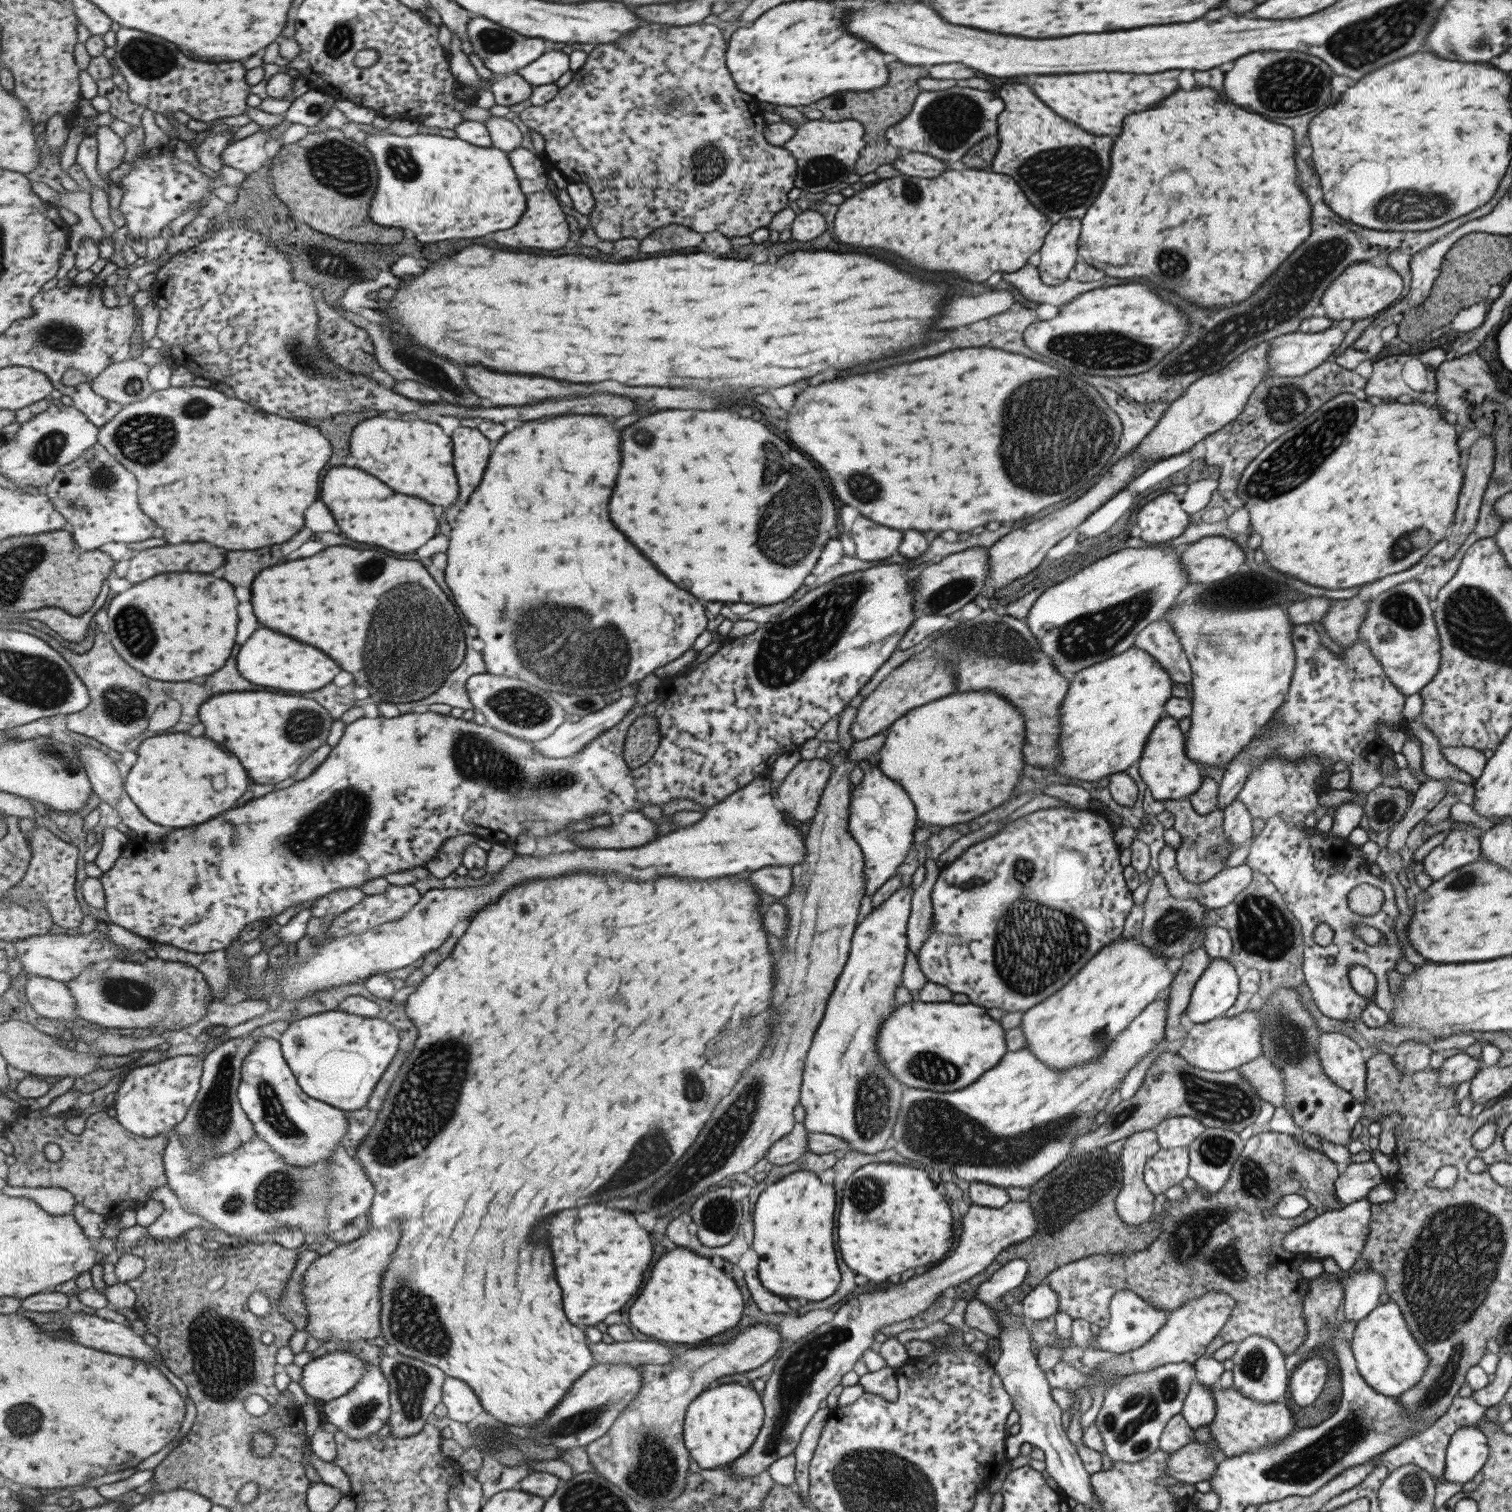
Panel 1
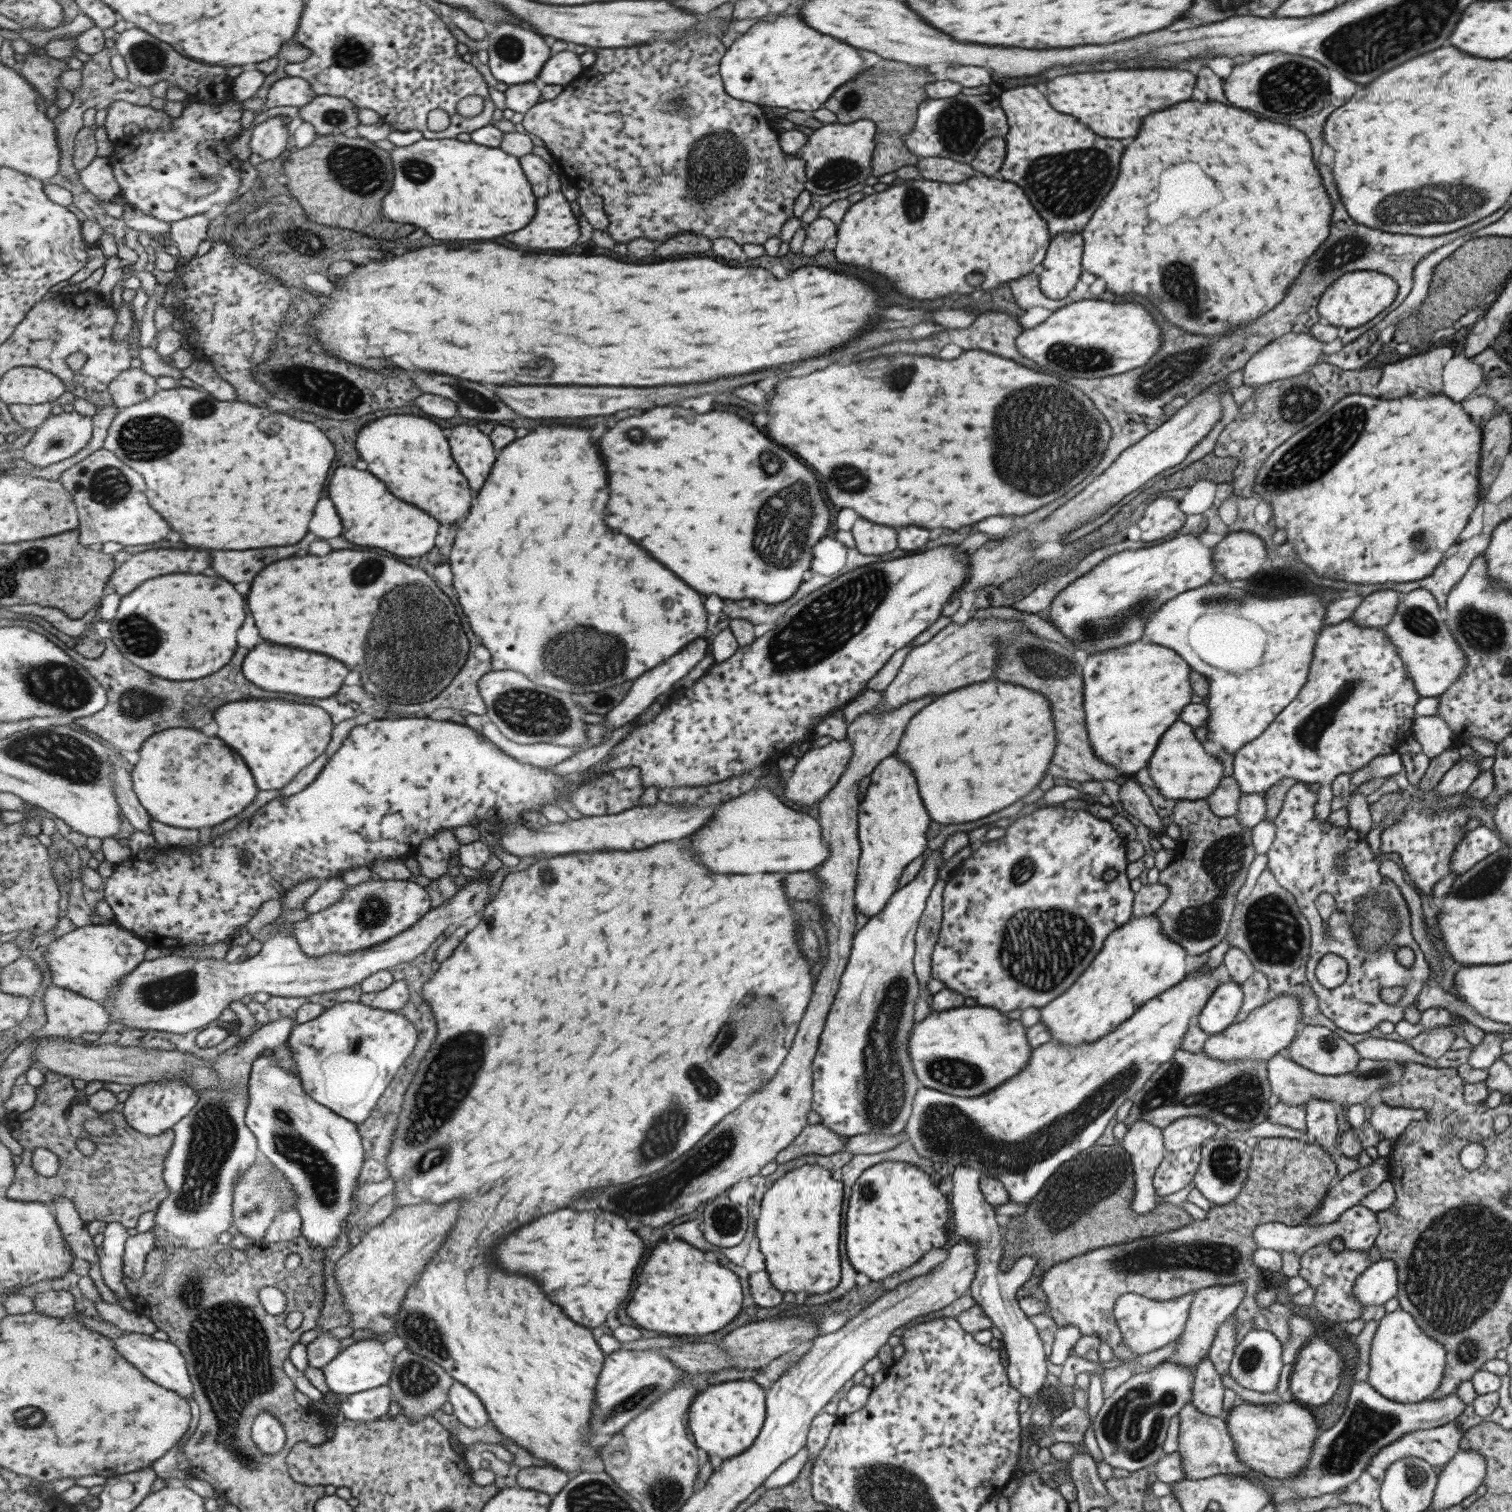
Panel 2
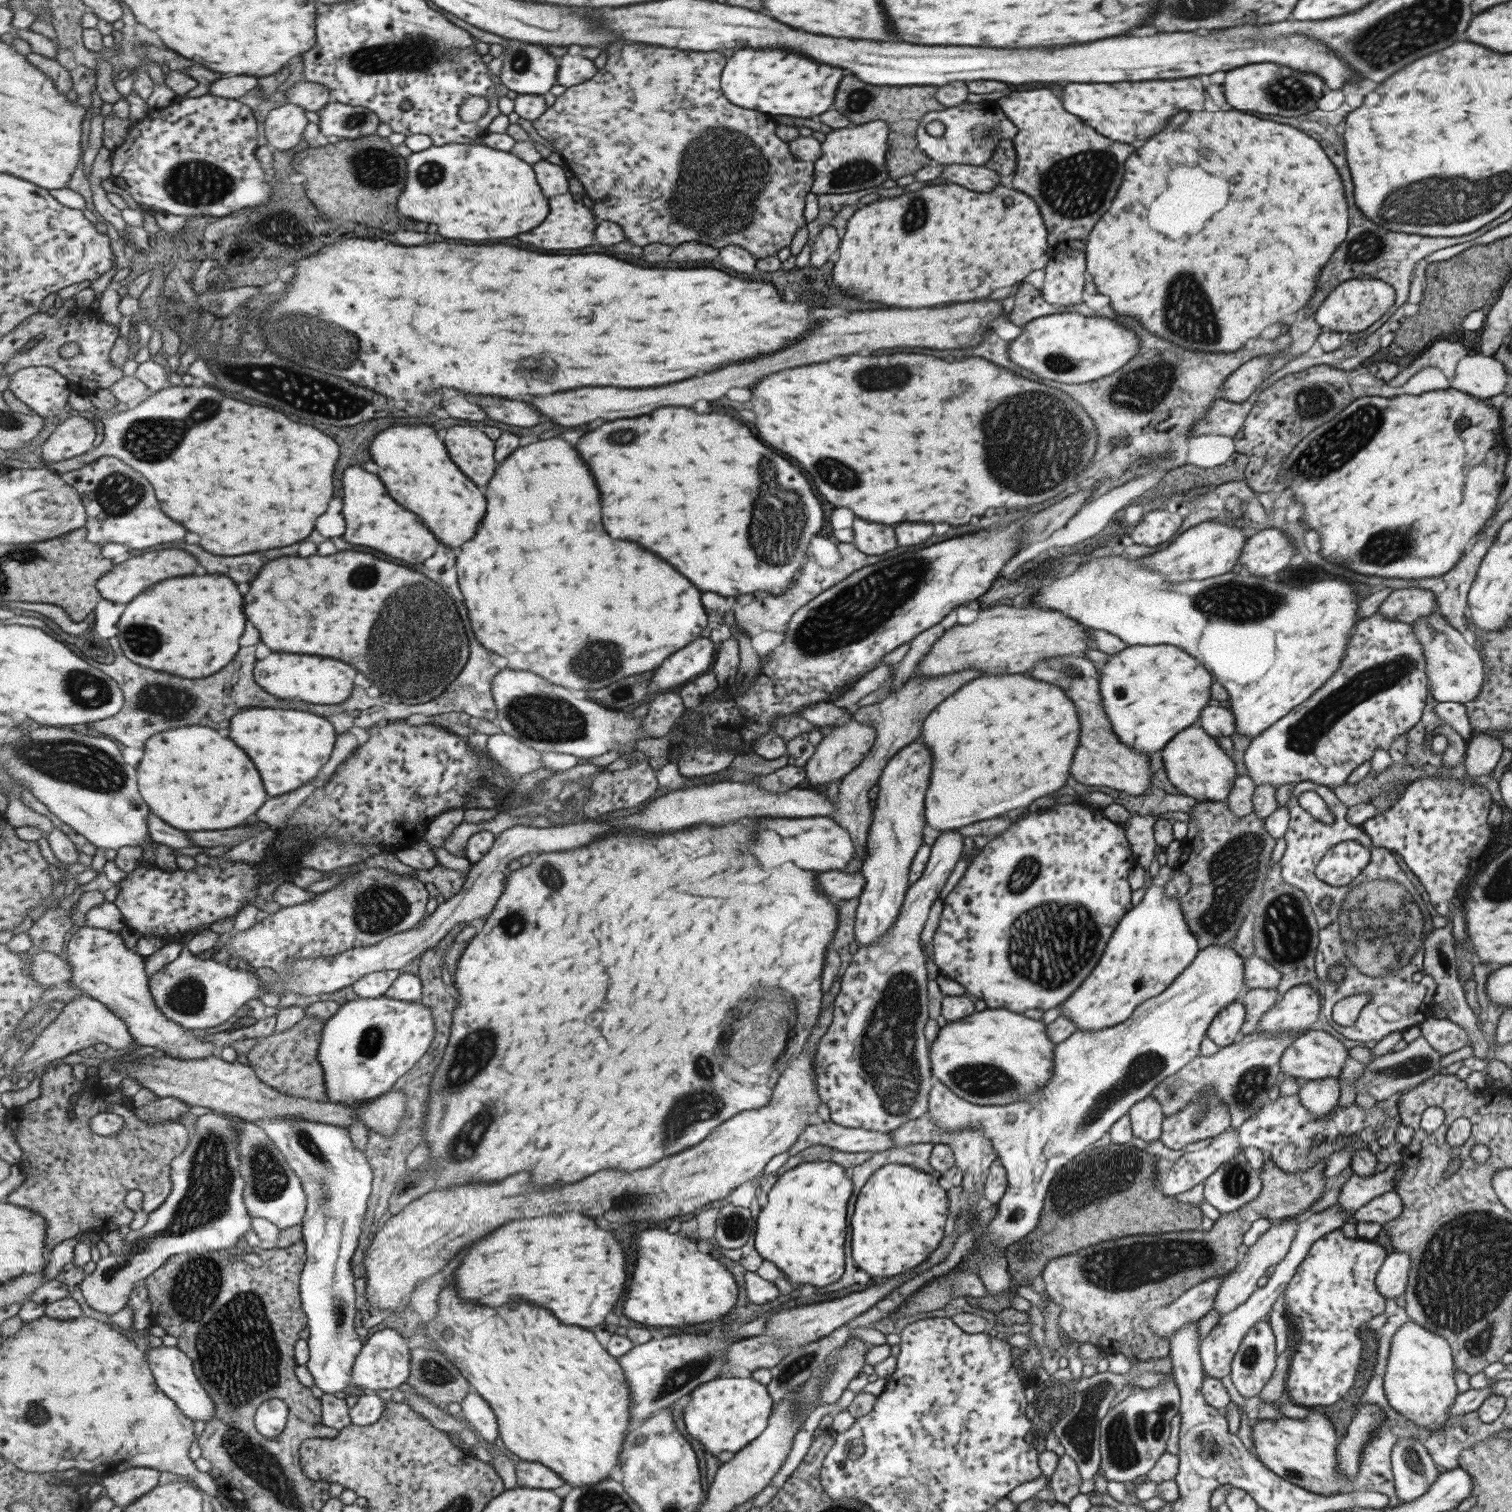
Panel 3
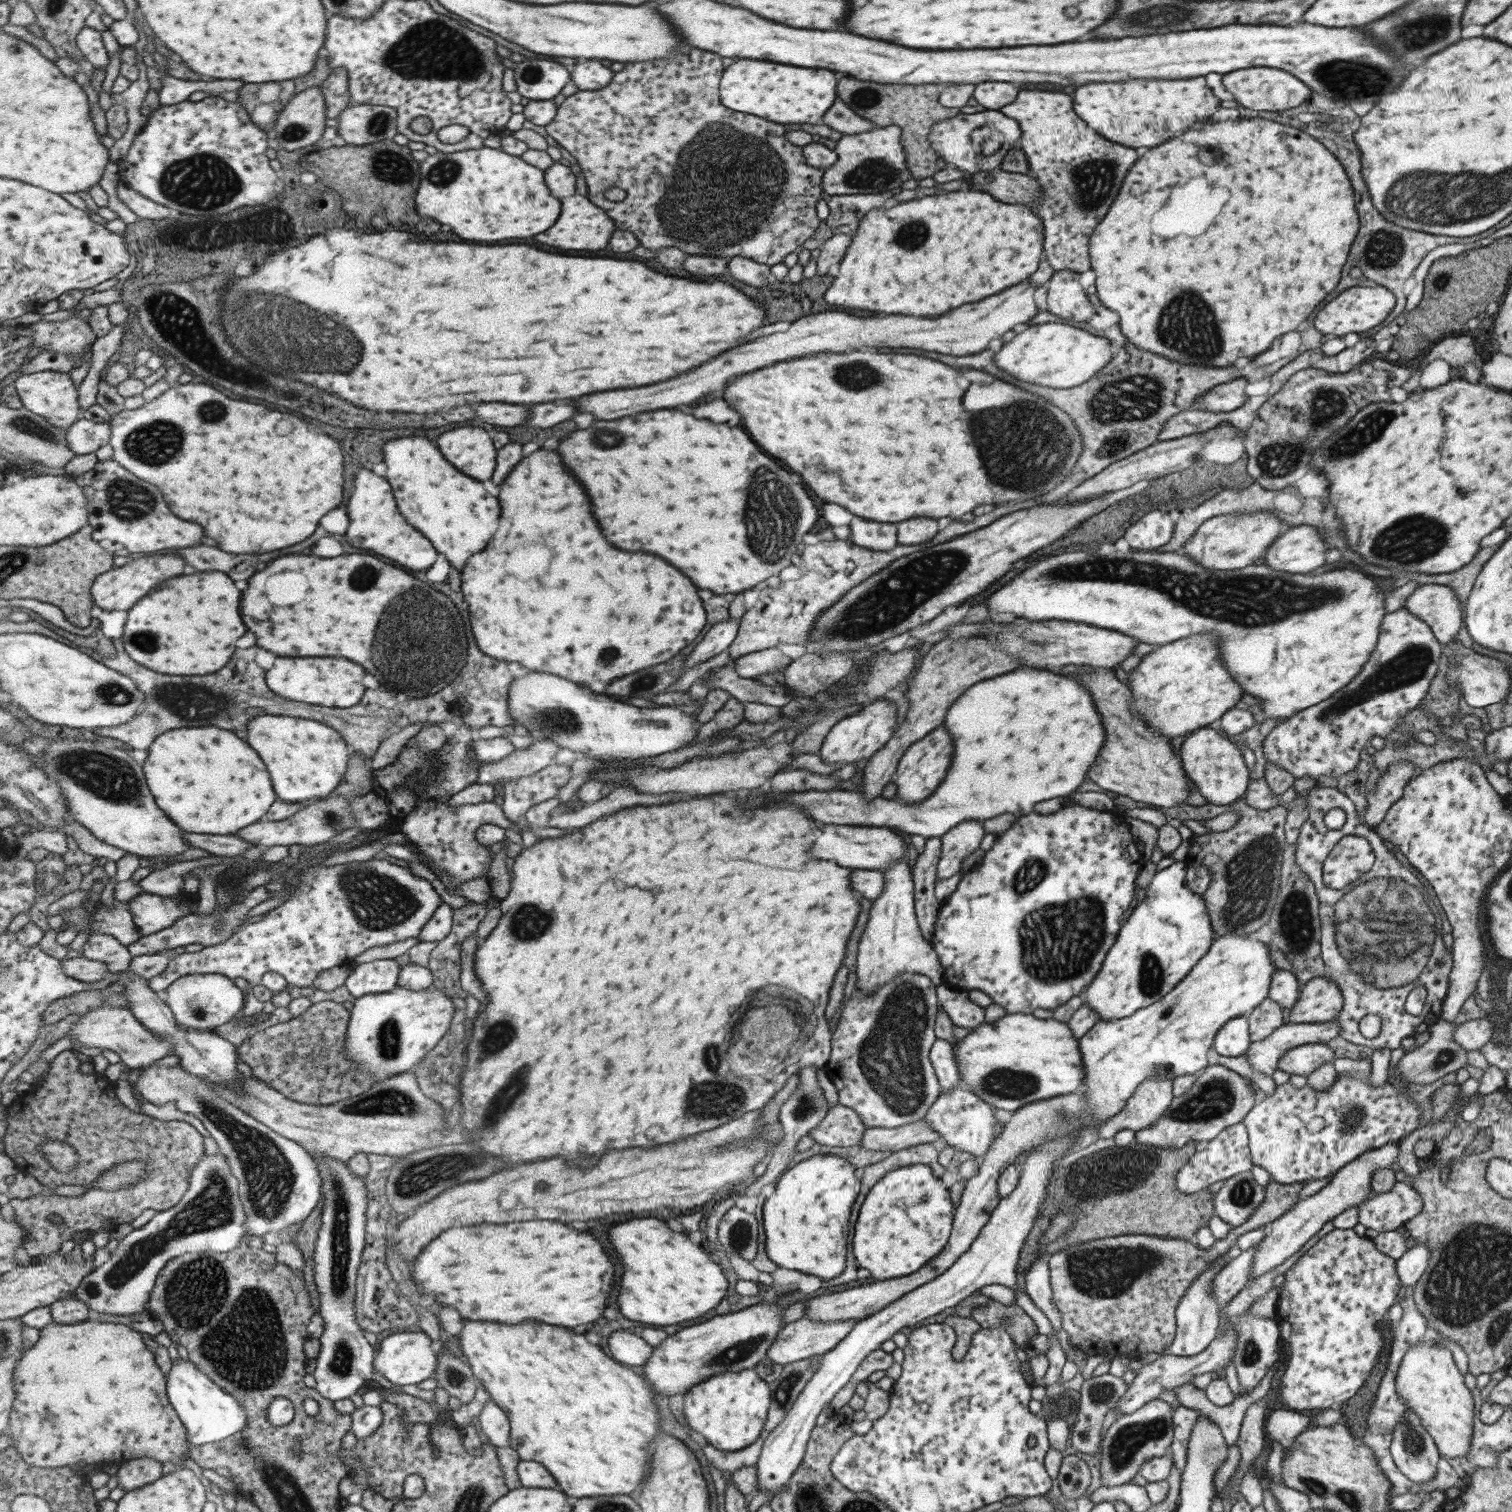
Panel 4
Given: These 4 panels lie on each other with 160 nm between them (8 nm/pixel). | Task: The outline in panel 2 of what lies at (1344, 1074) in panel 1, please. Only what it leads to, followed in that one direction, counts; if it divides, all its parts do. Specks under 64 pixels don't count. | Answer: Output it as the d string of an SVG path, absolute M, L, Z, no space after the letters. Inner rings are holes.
M1305 1025L1288 1047L1295 1064L1325 1076L1347 1074L1360 1059L1354 1045L1324 1026ZM1371 1101L1373 1112L1369 1123L1371 1127L1384 1139L1395 1141L1397 1138L1402 1137L1406 1127L1411 1120L1421 1122L1425 1120L1427 1115L1423 1110L1408 1109L1403 1107L1390 1107L1381 1102Z

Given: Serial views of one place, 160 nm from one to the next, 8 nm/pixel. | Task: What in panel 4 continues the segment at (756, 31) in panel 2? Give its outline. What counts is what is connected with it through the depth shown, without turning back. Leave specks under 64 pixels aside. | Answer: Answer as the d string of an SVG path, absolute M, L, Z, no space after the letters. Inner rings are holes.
M738 58L725 69L720 82L721 102L729 110L769 118L779 124L820 124L823 113L835 100L835 74L823 68L799 68L777 62Z

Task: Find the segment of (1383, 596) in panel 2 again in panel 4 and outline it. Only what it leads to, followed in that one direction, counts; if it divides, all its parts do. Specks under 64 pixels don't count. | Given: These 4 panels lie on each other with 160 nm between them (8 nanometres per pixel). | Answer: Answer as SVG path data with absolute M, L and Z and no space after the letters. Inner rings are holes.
M1419 585L1402 608L1422 620L1441 646L1456 640L1458 628L1463 625L1463 606L1447 586Z

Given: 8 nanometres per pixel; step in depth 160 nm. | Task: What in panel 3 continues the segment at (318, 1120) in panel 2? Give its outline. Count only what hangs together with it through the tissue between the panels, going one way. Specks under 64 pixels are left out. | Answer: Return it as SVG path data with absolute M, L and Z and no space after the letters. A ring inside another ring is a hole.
M261 1120L254 1122L261 1127L279 1151L283 1153L287 1162L296 1170L305 1184L305 1193L308 1198L308 1209L302 1222L305 1245L307 1246L308 1260L300 1280L300 1291L304 1311L308 1314L308 1328L310 1334L310 1359L306 1364L315 1385L323 1394L336 1394L342 1392L349 1382L352 1382L352 1366L364 1348L355 1330L355 1316L357 1316L357 1294L355 1294L355 1275L351 1272L351 1258L359 1248L361 1231L368 1212L368 1202L373 1193L374 1174L372 1164L367 1156L353 1144L351 1135L347 1130L335 1124L315 1124L303 1120Z

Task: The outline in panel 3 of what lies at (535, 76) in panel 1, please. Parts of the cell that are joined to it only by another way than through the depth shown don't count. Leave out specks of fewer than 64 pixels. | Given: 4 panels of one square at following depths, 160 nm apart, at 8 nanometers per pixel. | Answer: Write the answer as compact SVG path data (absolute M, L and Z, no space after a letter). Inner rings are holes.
M565 53L558 61L560 62L558 83L567 88L593 79L599 70L595 62L583 54L571 56Z

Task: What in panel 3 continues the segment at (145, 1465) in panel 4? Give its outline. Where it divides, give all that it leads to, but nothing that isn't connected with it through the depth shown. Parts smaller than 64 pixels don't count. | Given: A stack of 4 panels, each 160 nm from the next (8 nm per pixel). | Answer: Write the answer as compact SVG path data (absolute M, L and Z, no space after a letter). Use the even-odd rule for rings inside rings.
M130 1468L108 1477L103 1477L101 1484L117 1506L125 1509L144 1494L159 1486L161 1471L153 1468Z

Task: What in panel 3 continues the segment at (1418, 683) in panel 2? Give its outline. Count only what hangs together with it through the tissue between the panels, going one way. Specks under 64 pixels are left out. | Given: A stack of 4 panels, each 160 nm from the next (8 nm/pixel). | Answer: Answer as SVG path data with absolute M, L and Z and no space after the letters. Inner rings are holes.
M1438 611L1426 617L1417 617L1410 622L1410 627L1425 655L1425 675L1431 698L1438 703L1455 702L1464 705L1473 702L1485 682L1483 662L1477 650L1466 644L1459 631L1449 626Z

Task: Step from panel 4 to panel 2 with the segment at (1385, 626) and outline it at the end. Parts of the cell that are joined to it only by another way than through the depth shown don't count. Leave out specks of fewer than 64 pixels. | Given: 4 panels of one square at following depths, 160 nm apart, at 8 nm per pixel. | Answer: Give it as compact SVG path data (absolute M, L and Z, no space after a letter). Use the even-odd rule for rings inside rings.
M1350 619L1323 625L1313 646L1307 680L1299 689L1299 694L1257 738L1233 753L1232 778L1237 781L1241 794L1261 793L1283 778L1293 778L1305 785L1316 783L1320 788L1316 794L1314 815L1317 820L1325 821L1330 813L1330 785L1334 778L1338 774L1361 770L1376 756L1398 750L1410 734L1415 718L1413 708L1419 698L1397 649L1389 643L1379 627L1357 626Z

